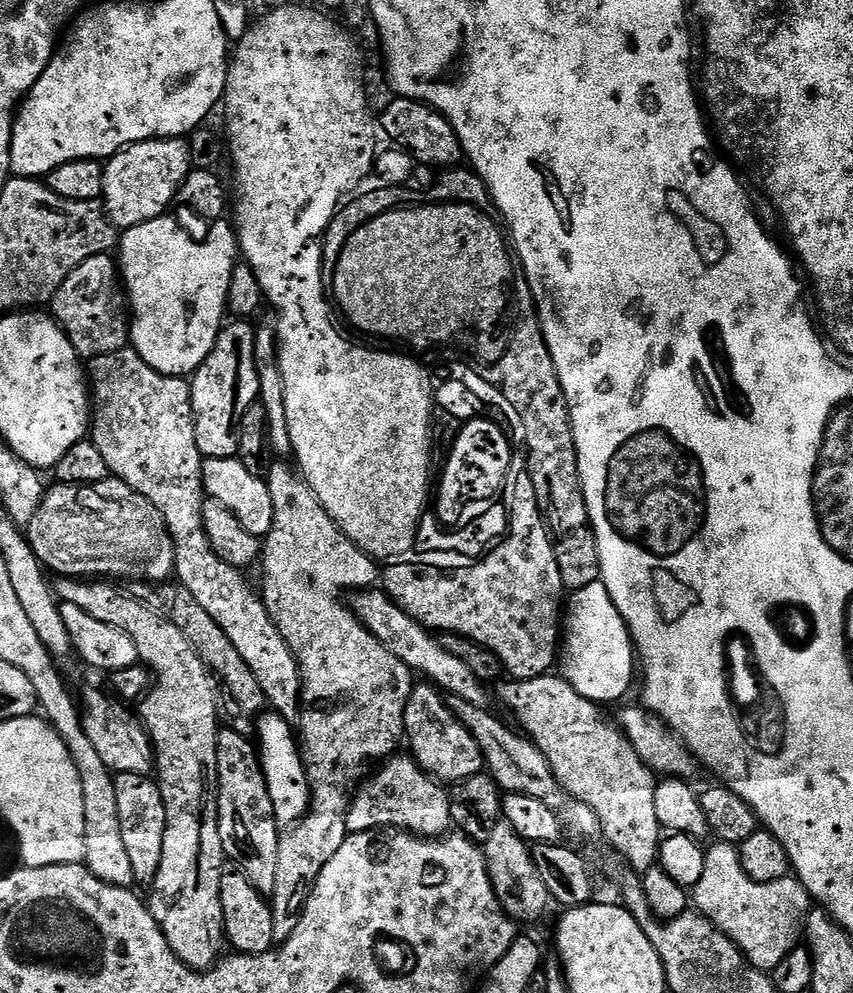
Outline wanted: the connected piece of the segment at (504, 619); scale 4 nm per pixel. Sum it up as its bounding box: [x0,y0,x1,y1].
[382,467,566,680]

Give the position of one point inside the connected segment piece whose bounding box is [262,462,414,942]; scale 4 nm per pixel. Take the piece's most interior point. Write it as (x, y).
(353, 692)

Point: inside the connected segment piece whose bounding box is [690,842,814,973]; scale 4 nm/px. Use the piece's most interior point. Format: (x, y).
(766, 920)

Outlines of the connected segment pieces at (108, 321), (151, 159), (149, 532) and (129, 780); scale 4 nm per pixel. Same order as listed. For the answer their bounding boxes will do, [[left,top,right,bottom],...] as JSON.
[[50,255,130,361],[102,138,192,230],[26,478,176,582],[116,774,166,885]]

